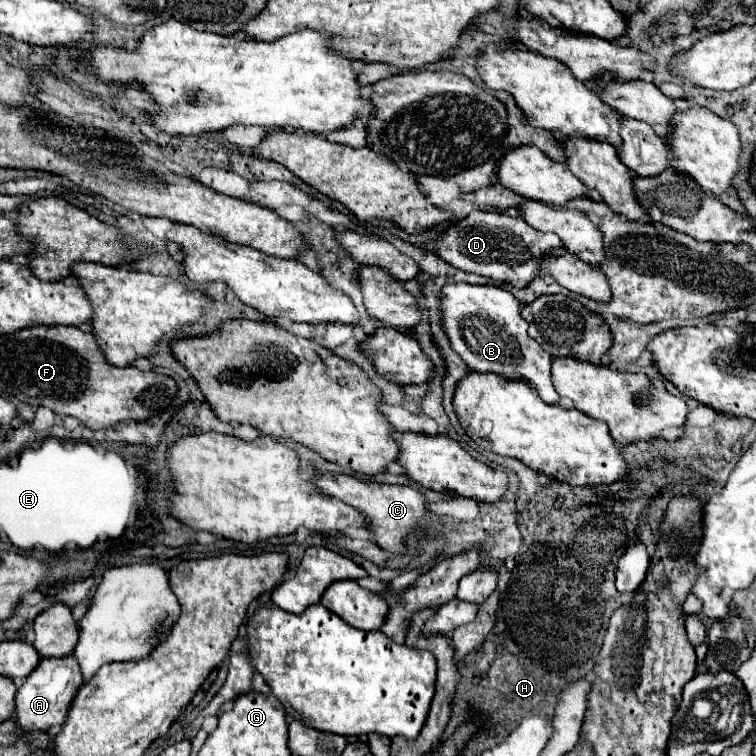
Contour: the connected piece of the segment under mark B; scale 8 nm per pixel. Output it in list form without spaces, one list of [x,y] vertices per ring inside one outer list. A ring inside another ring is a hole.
[[[452,283],[442,287],[442,323],[452,349],[478,373],[496,373],[510,381],[532,385],[544,403],[562,405],[552,385],[552,357],[528,335],[528,321],[520,315],[520,303],[502,287]]]

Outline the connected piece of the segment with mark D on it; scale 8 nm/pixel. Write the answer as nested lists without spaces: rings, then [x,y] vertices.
[[[472,211],[466,219],[454,223],[444,233],[442,245],[438,241],[434,249],[456,269],[488,277],[498,285],[514,285],[522,289],[540,275],[540,265],[548,255],[546,251],[554,247],[564,247],[558,235],[538,231],[520,217],[496,211]]]

